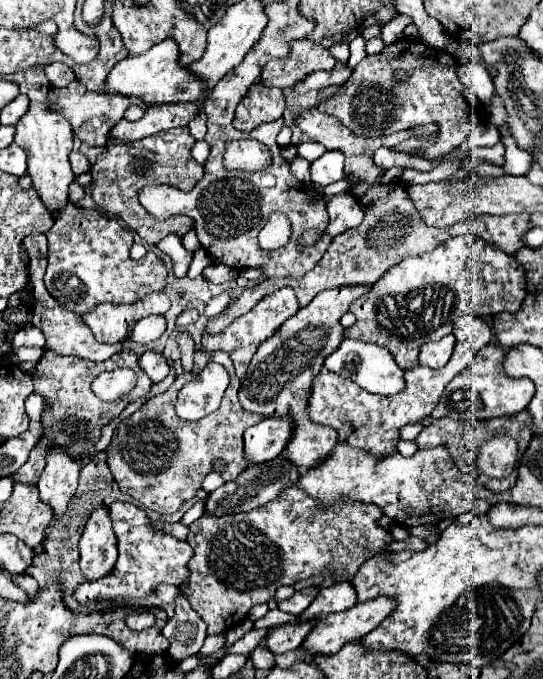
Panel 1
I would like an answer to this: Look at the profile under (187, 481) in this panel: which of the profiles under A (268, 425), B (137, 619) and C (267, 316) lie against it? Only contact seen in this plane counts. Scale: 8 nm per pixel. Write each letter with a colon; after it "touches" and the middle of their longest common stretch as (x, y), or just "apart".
A: touches (242, 439)
B: apart
C: touches (229, 356)

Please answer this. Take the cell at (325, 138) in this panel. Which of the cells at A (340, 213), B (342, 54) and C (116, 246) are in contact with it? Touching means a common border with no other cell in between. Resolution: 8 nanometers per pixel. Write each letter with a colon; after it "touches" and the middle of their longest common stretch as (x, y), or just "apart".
A: apart
B: apart
C: apart

